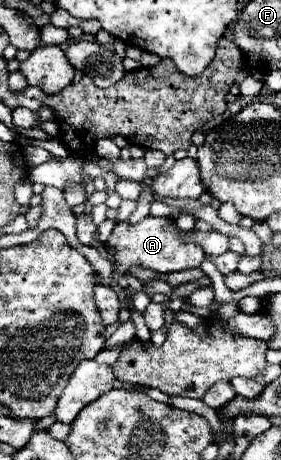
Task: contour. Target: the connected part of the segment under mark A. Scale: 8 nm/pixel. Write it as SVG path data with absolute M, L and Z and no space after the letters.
M147 216L137 224L129 222L119 222L109 236L107 242L115 250L115 264L113 264L113 276L119 278L127 274L129 266L145 266L155 272L179 272L179 270L189 270L189 268L199 268L203 262L203 248L197 242L185 242L183 232L177 228L173 218L155 218Z

